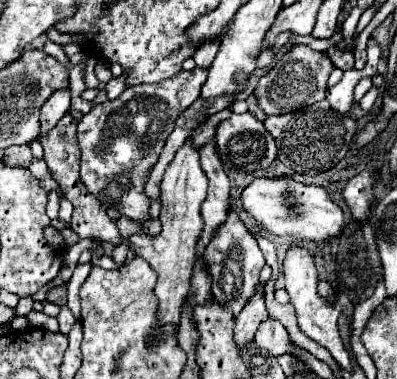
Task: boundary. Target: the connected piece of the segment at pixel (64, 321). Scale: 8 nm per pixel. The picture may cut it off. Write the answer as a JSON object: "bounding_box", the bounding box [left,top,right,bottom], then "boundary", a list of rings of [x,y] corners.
{"bounding_box":[57,305,75,335],"boundary":[[[63,305],[63,307],[61,307],[61,313],[59,313],[57,321],[59,321],[59,331],[67,335],[67,333],[71,331],[73,323],[75,323],[75,317],[73,317],[73,313],[69,311],[69,307],[67,307],[67,305]]]}

